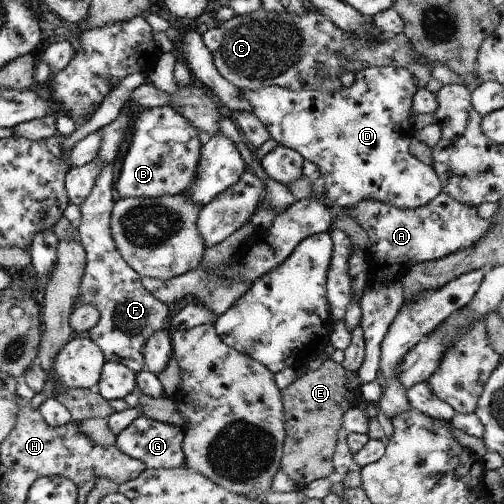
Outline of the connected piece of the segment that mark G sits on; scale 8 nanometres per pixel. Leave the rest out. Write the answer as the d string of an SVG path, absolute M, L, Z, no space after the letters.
M140 414L130 426L117 431L116 446L129 457L142 461L146 469L171 469L185 466L185 454L182 448L184 437L183 428Z

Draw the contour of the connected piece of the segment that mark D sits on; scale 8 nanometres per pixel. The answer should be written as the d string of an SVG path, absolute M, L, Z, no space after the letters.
M369 66L365 69L359 70L355 74L354 80L350 86L342 85L339 89L331 93L322 92L321 90L304 90L292 91L289 88L279 87L278 85L270 85L269 87L262 87L255 91L249 89L242 89L241 95L251 102L253 113L264 123L264 126L269 130L271 138L276 140L280 145L290 147L298 151L304 159L310 160L318 166L321 175L324 177L324 195L323 199L328 205L338 205L339 207L349 207L363 201L364 199L374 199L382 201L386 205L395 206L397 209L417 209L423 207L431 202L431 200L442 191L442 185L436 171L432 165L426 165L420 160L416 159L410 151L410 139L414 136L415 130L410 120L412 116L413 98L416 91L419 89L417 78L407 68L394 68L391 66Z

